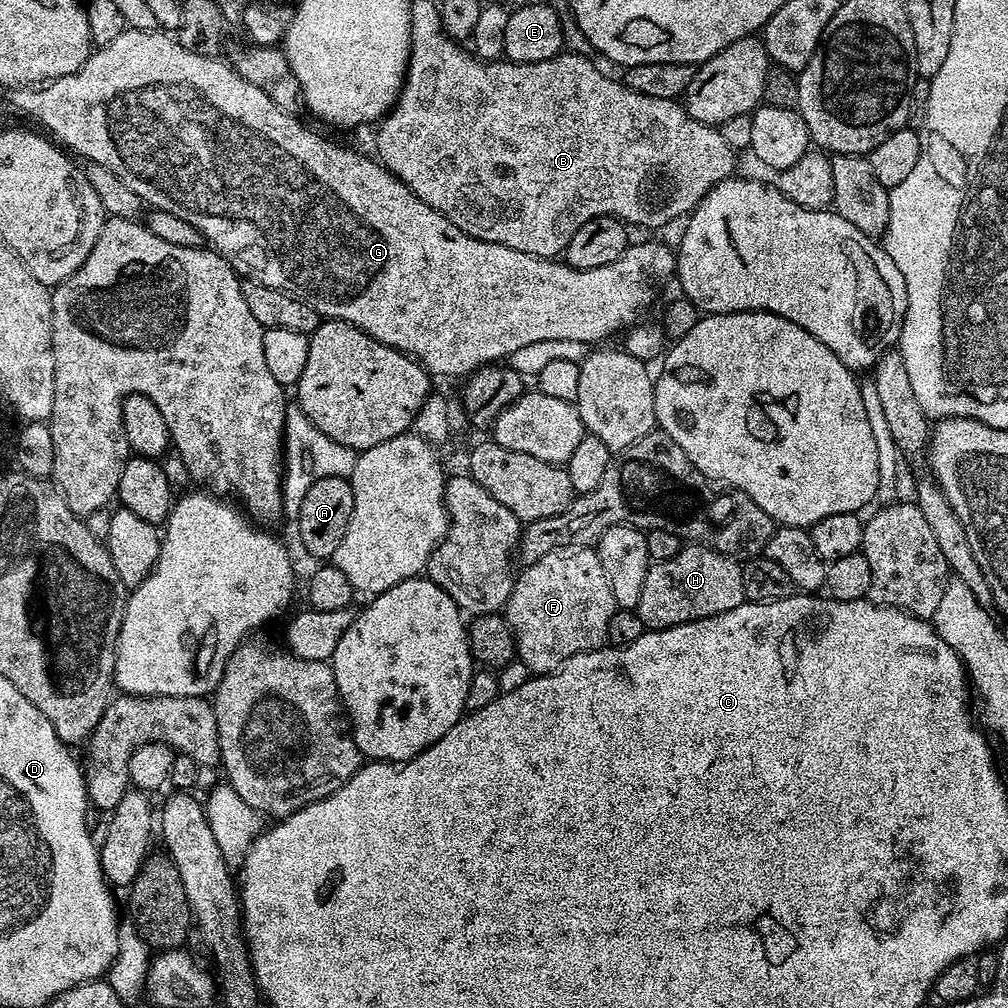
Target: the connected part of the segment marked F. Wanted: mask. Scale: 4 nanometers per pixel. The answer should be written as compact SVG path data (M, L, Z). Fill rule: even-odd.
M595 547L553 550L523 571L512 581L506 619L516 639L519 663L524 663L529 673L554 672L570 657L608 644L606 626L618 609Z

